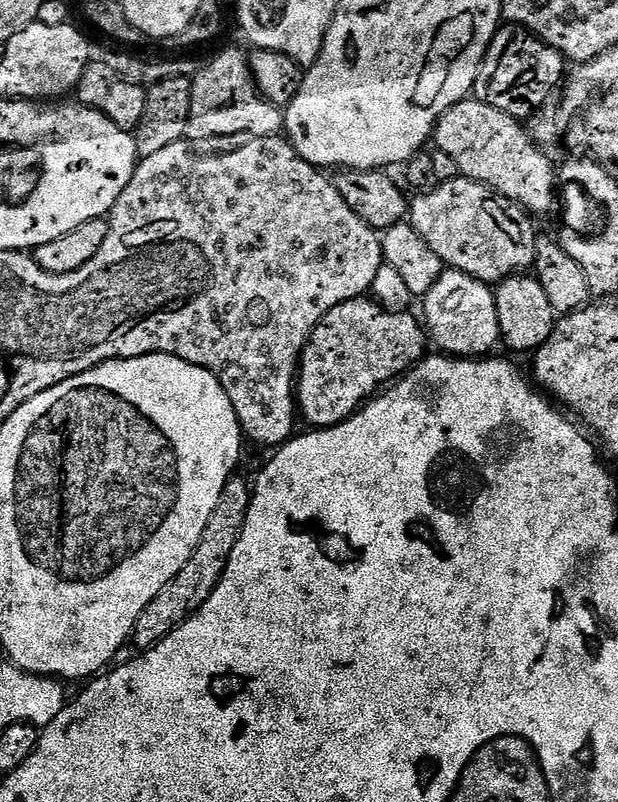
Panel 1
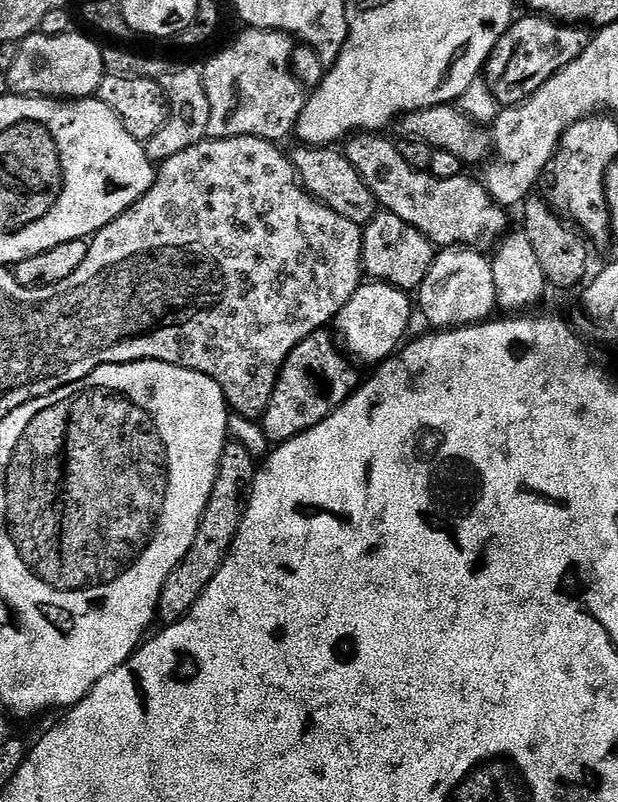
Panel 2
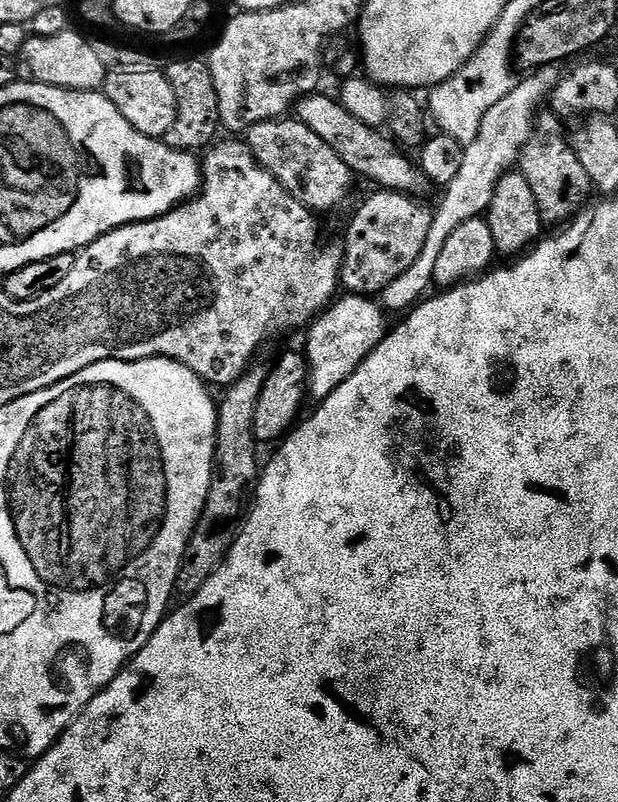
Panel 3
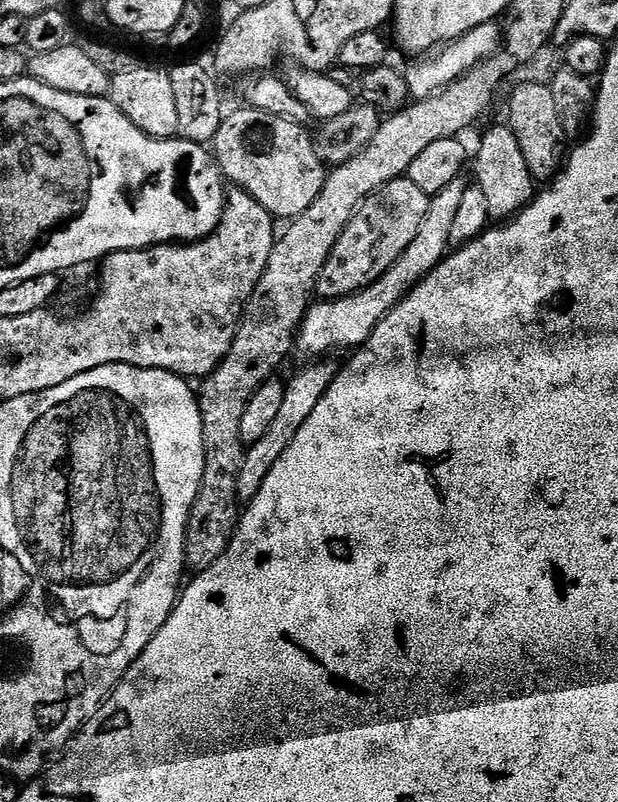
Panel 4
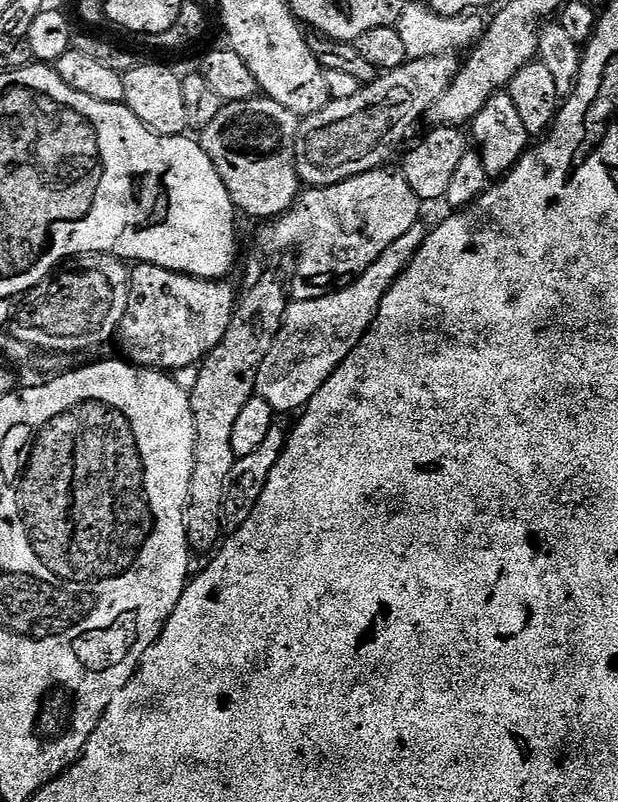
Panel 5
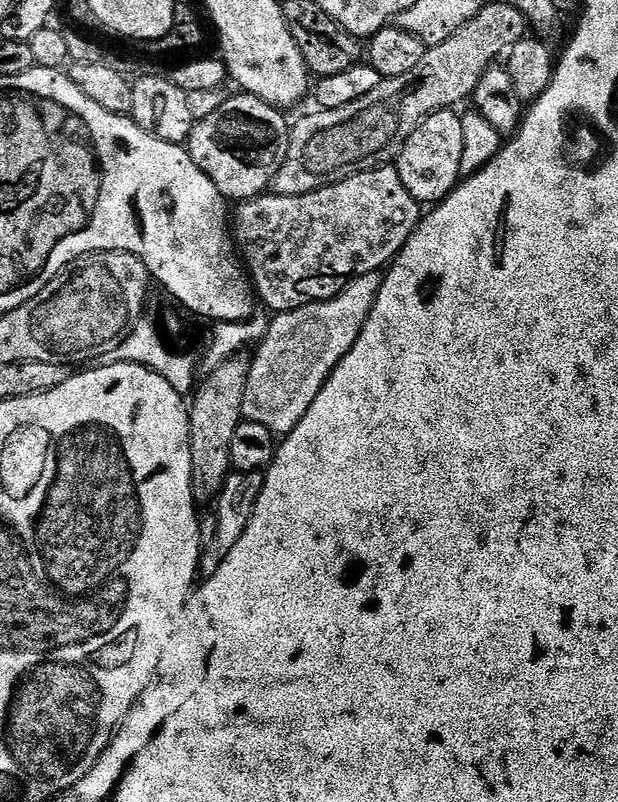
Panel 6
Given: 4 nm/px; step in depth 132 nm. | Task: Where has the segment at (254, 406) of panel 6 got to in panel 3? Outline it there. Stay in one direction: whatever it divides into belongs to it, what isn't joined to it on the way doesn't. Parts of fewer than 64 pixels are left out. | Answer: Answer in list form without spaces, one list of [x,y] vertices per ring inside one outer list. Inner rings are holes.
[[[536,70],[525,75],[528,77],[525,80],[523,77],[516,87],[510,90],[510,94],[506,94],[506,98],[502,98],[498,106],[492,107],[486,118],[482,118],[478,138],[466,145],[458,175],[454,177],[454,182],[450,182],[443,189],[444,197],[441,198],[440,205],[435,205],[433,221],[430,223],[430,232],[426,234],[426,246],[422,246],[422,254],[418,254],[417,261],[414,266],[410,266],[410,270],[406,270],[394,282],[384,287],[382,304],[389,313],[404,314],[421,303],[422,297],[429,291],[427,288],[433,287],[434,262],[438,262],[438,254],[442,254],[442,246],[446,246],[446,238],[450,238],[450,234],[454,234],[454,230],[458,230],[462,222],[475,220],[487,213],[498,182],[507,172],[517,167],[520,149],[524,148],[532,137],[532,128],[542,108],[540,103],[549,99],[548,74],[547,71]]]

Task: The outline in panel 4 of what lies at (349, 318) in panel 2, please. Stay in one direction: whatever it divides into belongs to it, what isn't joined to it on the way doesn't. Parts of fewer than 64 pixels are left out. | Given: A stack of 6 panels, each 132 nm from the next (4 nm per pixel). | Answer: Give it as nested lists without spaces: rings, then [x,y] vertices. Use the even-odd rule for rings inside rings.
[[[328,362],[305,363],[308,365],[292,381],[289,379],[285,383],[282,406],[278,415],[274,417],[270,430],[266,430],[266,434],[262,434],[262,438],[258,438],[258,442],[247,445],[244,460],[240,463],[238,478],[238,494],[241,501],[253,500],[258,494],[258,490],[262,490],[262,482],[266,482],[266,474],[270,474],[270,470],[274,470],[274,462],[278,462],[278,458],[282,458],[282,454],[286,454],[286,446],[290,446],[290,442],[294,442],[294,437],[298,435],[298,430],[302,430],[306,418],[310,418],[310,414],[314,414],[314,406],[318,406],[318,402],[334,382],[338,371],[337,365],[324,363]]]

